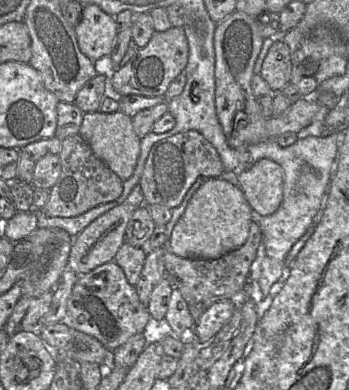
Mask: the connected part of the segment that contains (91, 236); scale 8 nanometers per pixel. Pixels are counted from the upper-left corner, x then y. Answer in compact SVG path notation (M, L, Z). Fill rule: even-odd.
M124 202L103 213L86 226L73 238L67 266L77 275L82 275L114 260L118 249L125 242L126 226L135 208Z

